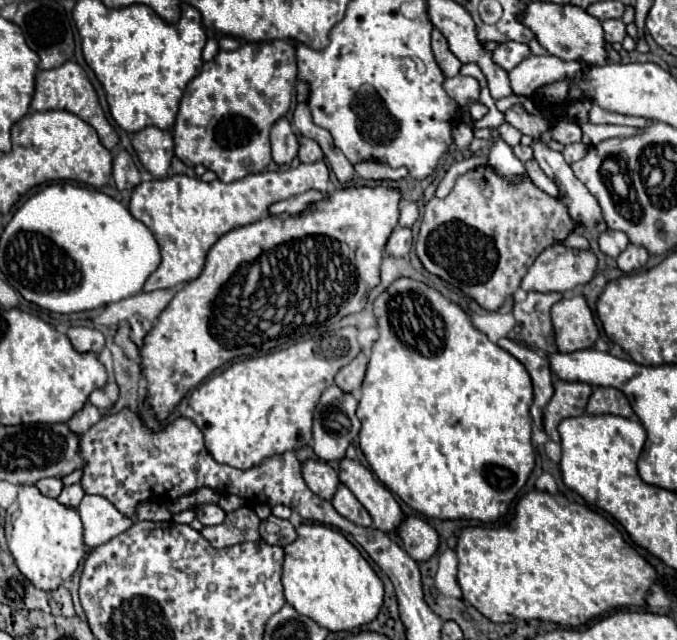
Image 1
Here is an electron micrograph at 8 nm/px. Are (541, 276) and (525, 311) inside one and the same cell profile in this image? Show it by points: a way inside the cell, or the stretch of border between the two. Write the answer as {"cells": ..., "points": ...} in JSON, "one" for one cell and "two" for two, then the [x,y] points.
{"cells":"two","points":[[524,293],[533,291],[539,293],[559,292],[566,295]]}

